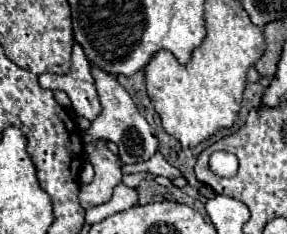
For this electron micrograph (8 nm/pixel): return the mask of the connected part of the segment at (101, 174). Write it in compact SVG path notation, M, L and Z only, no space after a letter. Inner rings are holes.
M97 140L87 144L85 154L95 168L93 182L81 186L81 194L79 194L81 206L87 210L107 202L113 194L113 188L121 182L123 174L121 174L121 162L107 148L107 140Z

